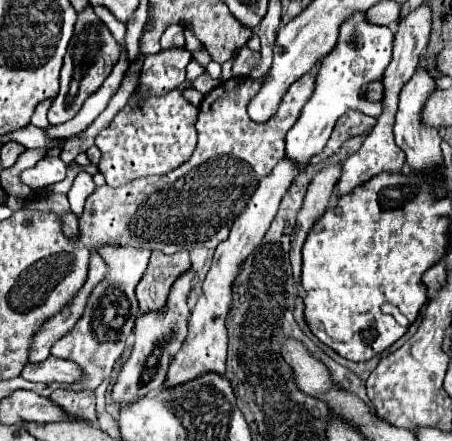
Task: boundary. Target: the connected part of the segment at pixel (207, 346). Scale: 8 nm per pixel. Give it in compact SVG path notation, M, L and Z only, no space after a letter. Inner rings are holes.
M284 158L284 162L274 166L274 170L266 178L260 178L258 188L250 196L250 202L246 202L246 210L242 210L242 214L234 220L230 236L216 248L212 268L210 268L206 280L202 282L200 296L196 298L196 304L194 304L192 314L190 314L188 336L182 342L182 348L178 350L178 354L174 356L174 362L170 362L164 388L174 388L182 382L190 382L190 380L198 378L198 374L206 374L206 372L224 374L226 348L228 348L228 336L226 336L224 320L226 320L226 314L228 314L228 308L230 308L230 302L232 302L230 296L232 296L234 280L240 272L242 262L262 242L264 234L268 232L268 228L270 228L270 224L272 224L272 220L278 212L278 204L280 204L282 196L286 194L288 186L292 184L292 180L300 172L302 170L298 170L298 166L294 166L290 162L290 158Z

